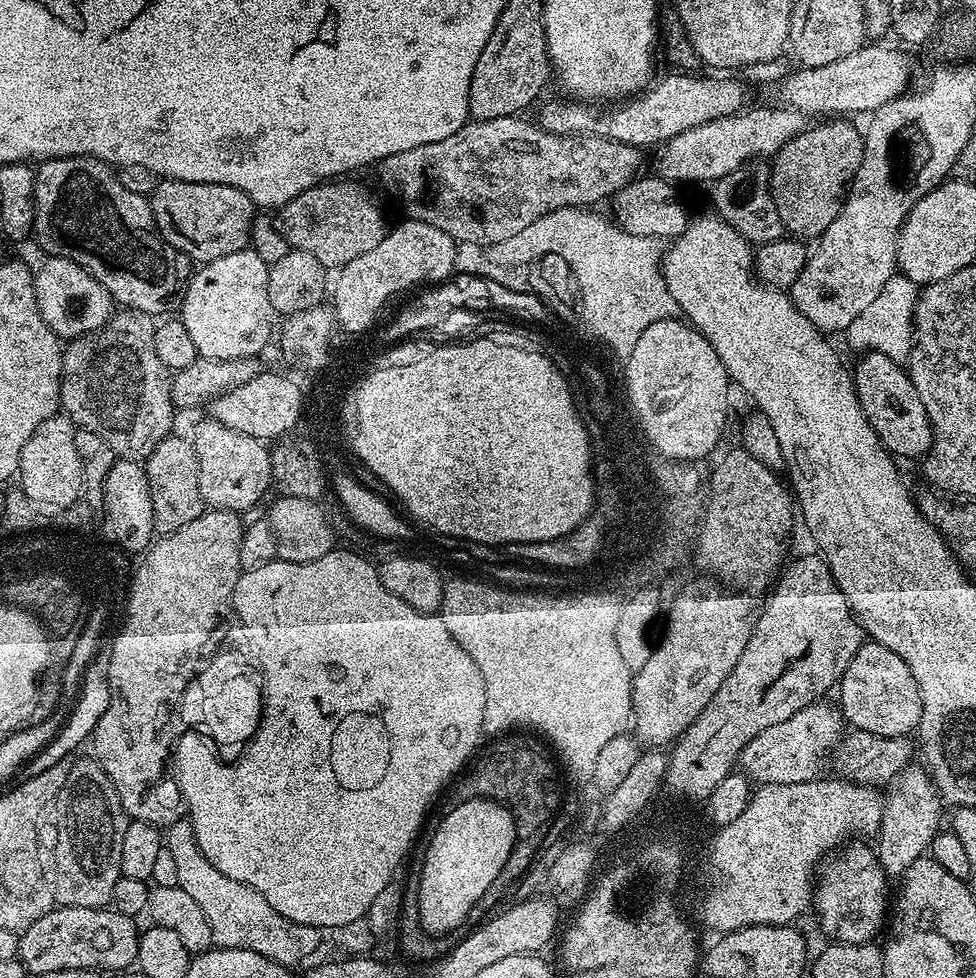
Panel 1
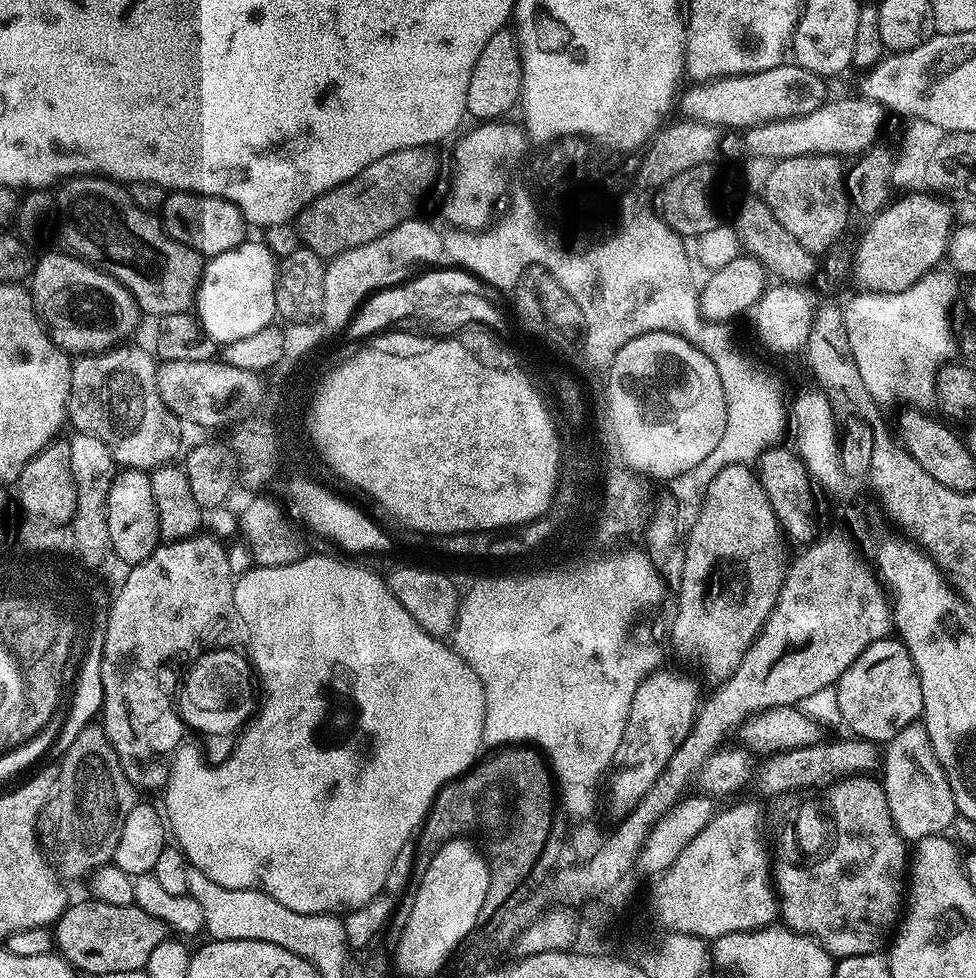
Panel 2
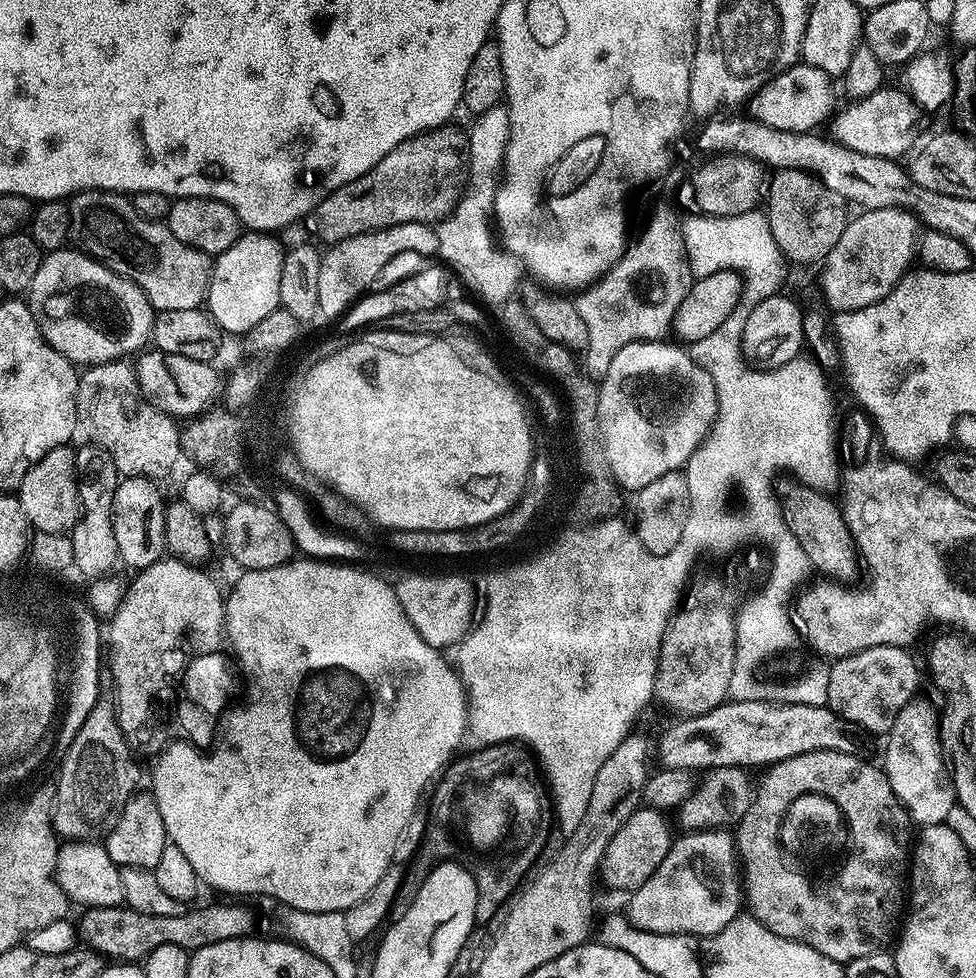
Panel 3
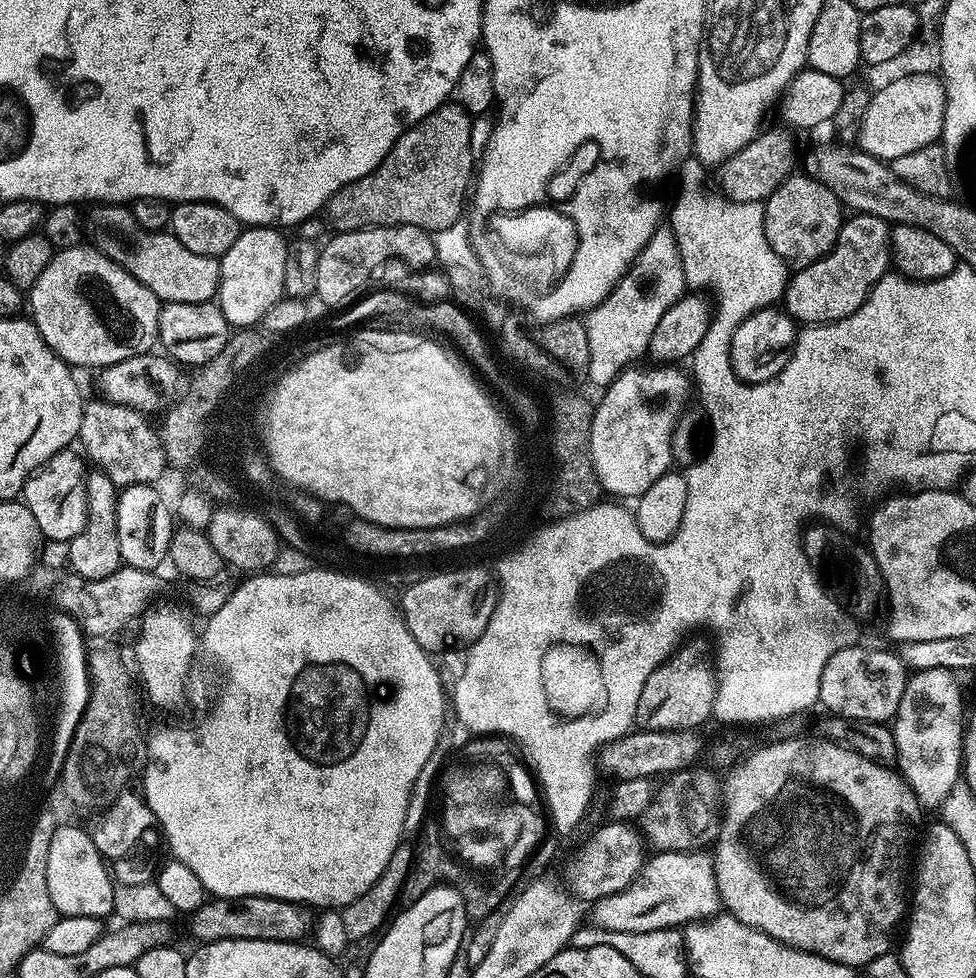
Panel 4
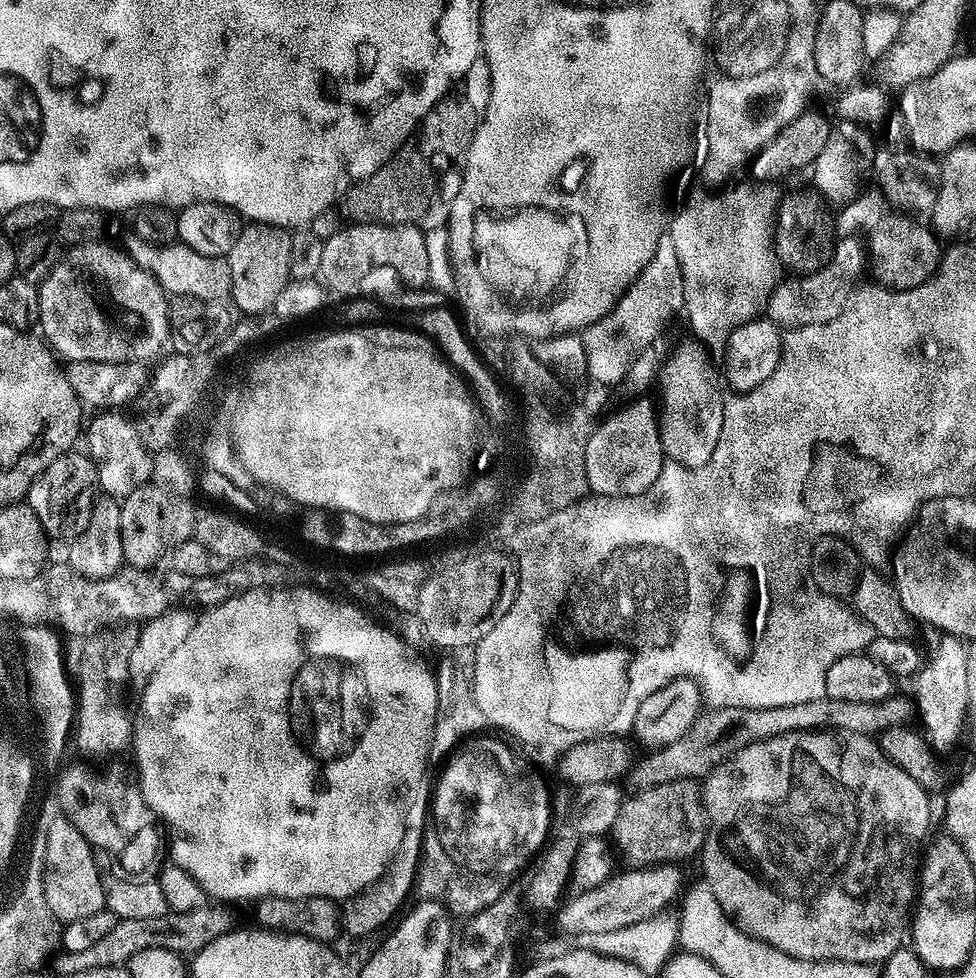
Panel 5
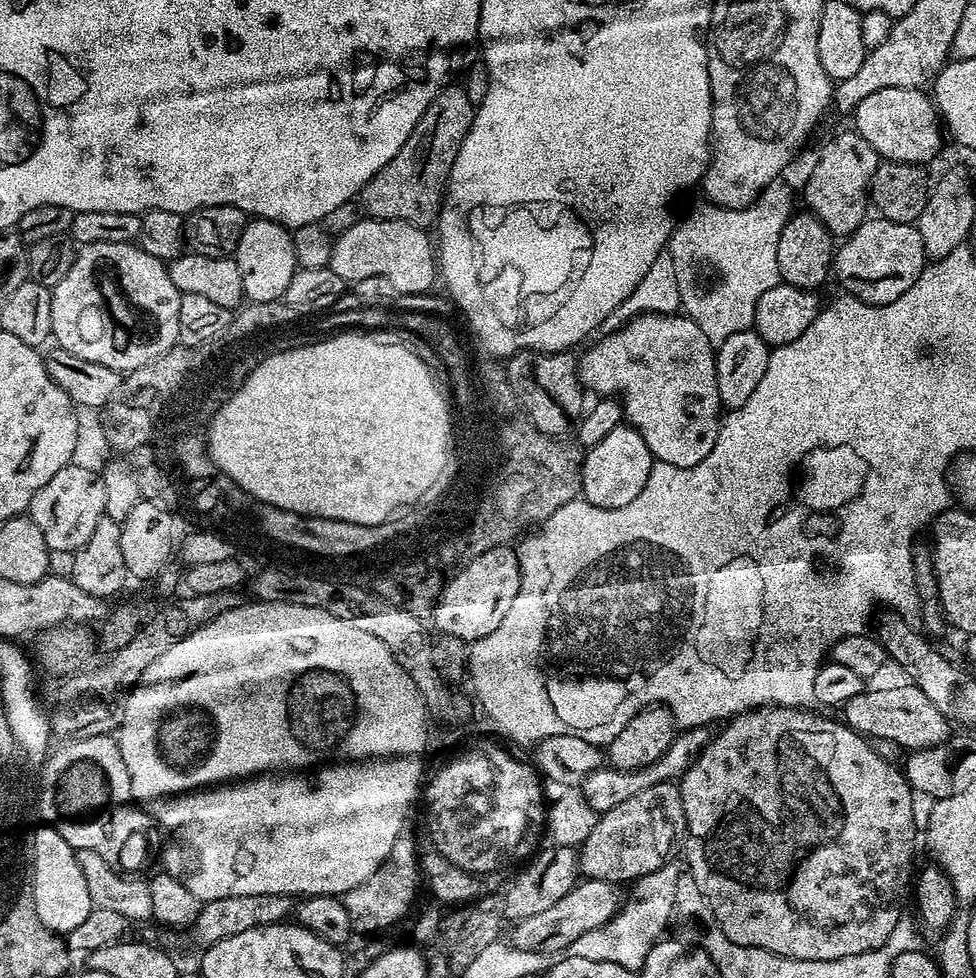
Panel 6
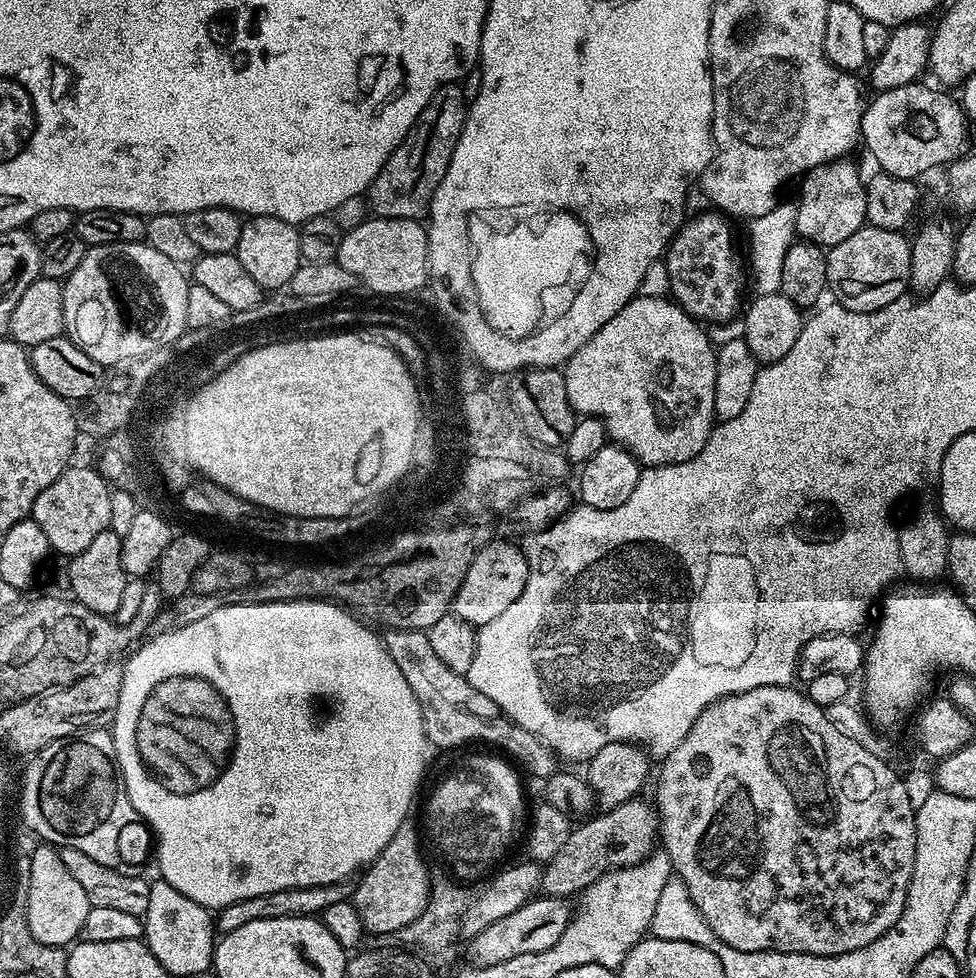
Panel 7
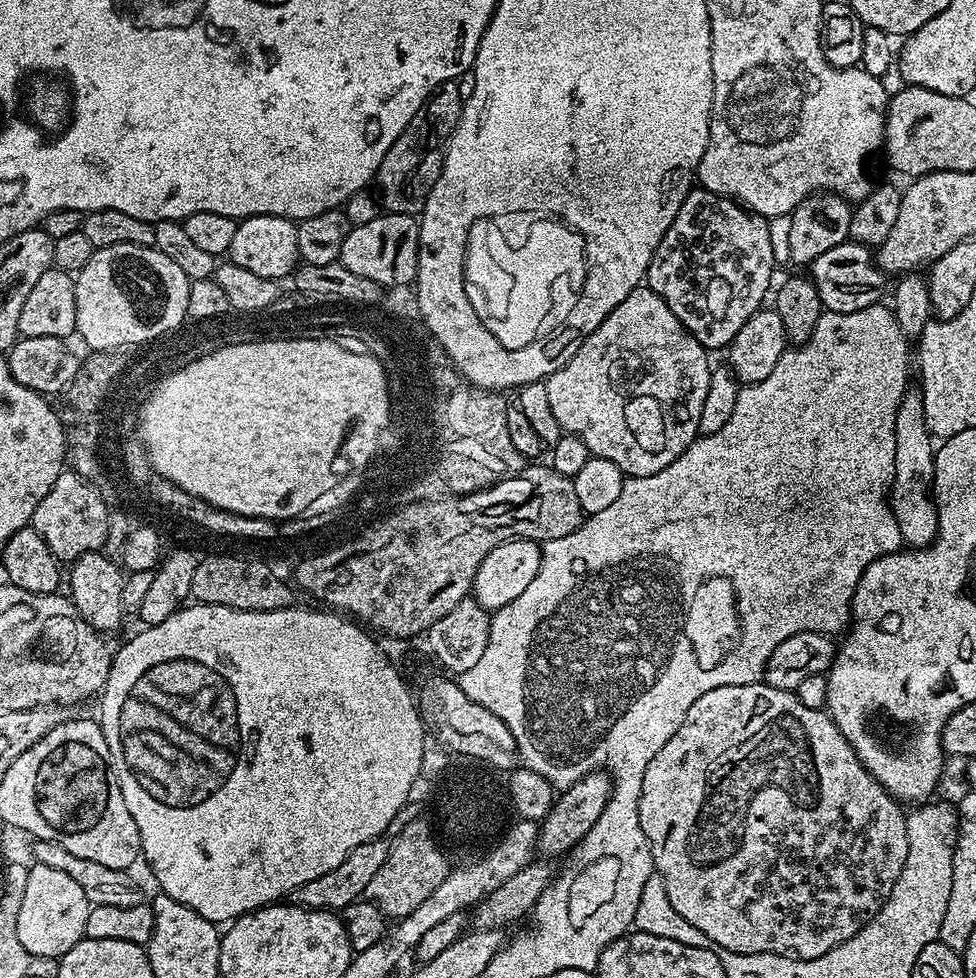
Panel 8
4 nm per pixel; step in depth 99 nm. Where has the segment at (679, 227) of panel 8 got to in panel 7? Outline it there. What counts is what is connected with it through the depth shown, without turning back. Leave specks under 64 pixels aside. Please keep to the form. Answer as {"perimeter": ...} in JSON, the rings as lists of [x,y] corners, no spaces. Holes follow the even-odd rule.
{"perimeter":[[[707,210],[701,216],[685,219],[680,225],[680,231],[672,237],[663,257],[664,265],[670,276],[668,291],[671,299],[679,304],[685,312],[696,317],[697,321],[712,320],[711,322],[731,321],[736,311],[739,313],[740,295],[744,292],[744,274],[746,278],[745,261],[736,257],[736,240],[732,237],[732,228],[727,219],[719,211]]]}

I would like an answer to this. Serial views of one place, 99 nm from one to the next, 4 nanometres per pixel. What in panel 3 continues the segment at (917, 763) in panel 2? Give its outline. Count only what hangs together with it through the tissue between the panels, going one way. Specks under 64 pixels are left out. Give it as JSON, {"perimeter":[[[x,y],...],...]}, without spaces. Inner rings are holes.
{"perimeter":[[[913,700],[899,711],[898,718],[895,720],[894,726],[886,733],[885,740],[887,742],[882,767],[887,774],[891,790],[907,814],[909,821],[919,827],[945,823],[950,810],[956,806],[956,792],[953,789],[951,775],[940,747],[937,711],[933,711],[926,702]]]}

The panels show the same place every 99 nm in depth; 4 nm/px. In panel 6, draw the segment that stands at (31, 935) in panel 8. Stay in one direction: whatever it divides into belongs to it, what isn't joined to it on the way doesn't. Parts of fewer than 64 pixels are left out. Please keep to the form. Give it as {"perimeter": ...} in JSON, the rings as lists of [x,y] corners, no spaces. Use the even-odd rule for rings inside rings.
{"perimeter":[[[40,826],[34,836],[33,898],[38,918],[42,918],[44,925],[57,934],[74,930],[93,909],[90,886],[82,874],[82,866],[78,866],[76,849],[62,838],[62,834],[58,834],[58,830],[47,826]]]}

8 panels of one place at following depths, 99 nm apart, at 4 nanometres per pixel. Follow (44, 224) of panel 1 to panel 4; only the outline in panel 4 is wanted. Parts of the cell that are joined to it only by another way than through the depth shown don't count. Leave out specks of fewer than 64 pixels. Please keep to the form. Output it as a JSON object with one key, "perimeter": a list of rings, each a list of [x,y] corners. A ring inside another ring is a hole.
{"perimeter":[[[97,203],[82,220],[82,232],[86,237],[87,243],[93,248],[97,248],[106,258],[110,258],[118,266],[125,268],[142,286],[155,294],[163,303],[170,302],[206,302],[215,301],[220,291],[220,262],[217,257],[207,256],[206,254],[193,254],[186,250],[182,242],[173,236],[171,231],[151,232],[142,226],[134,218],[131,207],[123,204],[102,204]]]}

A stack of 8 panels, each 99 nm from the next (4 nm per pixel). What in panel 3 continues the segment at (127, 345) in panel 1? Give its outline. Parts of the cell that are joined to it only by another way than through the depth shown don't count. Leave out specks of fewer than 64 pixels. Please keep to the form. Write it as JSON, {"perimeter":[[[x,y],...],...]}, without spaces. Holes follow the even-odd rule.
{"perimeter":[[[127,359],[111,360],[105,364],[94,364],[85,367],[78,376],[76,391],[76,418],[88,431],[87,439],[97,444],[110,458],[114,458],[114,466],[118,466],[121,477],[144,476],[147,480],[159,481],[180,460],[182,452],[182,432],[176,429],[177,421],[161,408],[156,408],[146,399],[140,389],[140,377],[137,369],[128,365]]]}

